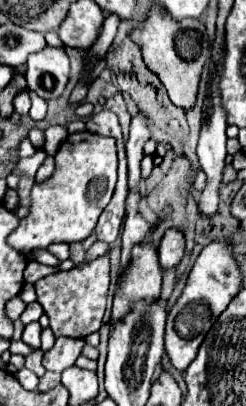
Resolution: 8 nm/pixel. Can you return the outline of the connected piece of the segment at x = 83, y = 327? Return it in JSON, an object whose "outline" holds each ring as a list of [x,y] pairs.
{"outline":[[[109,250],[83,266],[75,266],[67,272],[55,272],[35,282],[37,302],[49,316],[49,326],[53,334],[69,338],[85,338],[87,334],[97,332],[101,328],[107,290],[109,290]]]}

